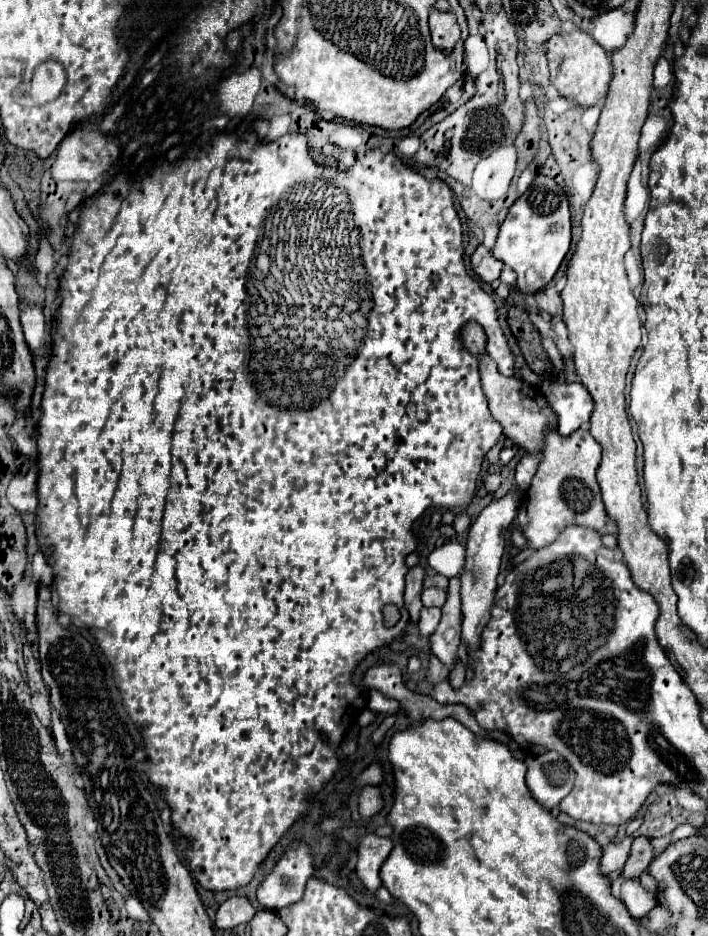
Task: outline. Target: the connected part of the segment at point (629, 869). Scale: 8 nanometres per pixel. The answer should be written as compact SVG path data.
M636 837L632 843L632 851L630 851L630 859L624 865L622 875L628 877L638 877L654 859L654 849L648 837Z

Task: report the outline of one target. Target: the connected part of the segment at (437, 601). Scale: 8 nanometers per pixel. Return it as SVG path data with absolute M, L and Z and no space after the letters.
M436 587L424 589L422 603L424 603L424 607L442 607L446 603L446 593L440 591L440 589L436 589Z

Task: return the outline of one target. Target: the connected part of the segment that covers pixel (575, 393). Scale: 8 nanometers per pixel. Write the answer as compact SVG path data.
M552 379L542 381L542 393L548 405L558 415L558 433L570 435L592 415L594 401L582 383L556 383Z

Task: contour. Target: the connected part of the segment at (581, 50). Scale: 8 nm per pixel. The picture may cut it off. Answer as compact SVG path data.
M582 29L570 33L556 33L548 41L548 65L550 65L550 83L558 89L562 97L572 97L580 107L592 107L608 89L612 79L612 63L608 53Z

